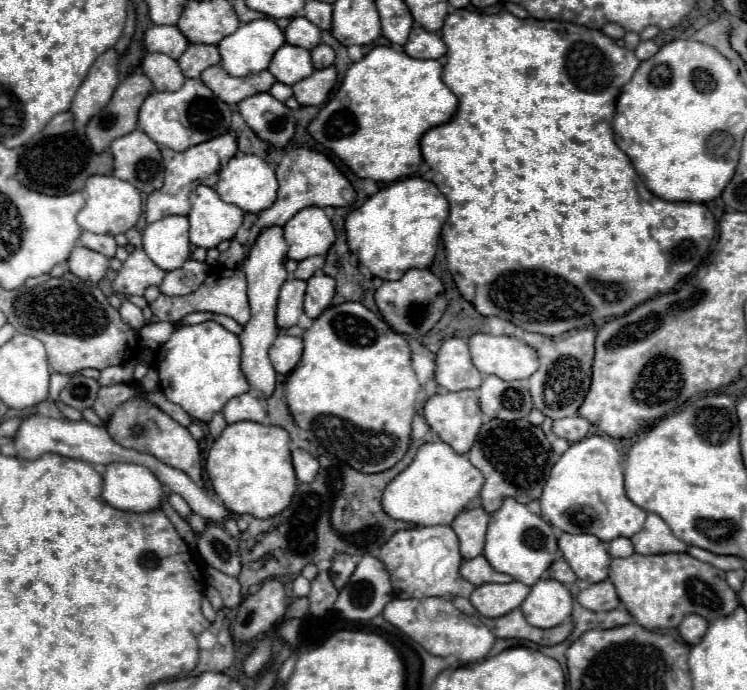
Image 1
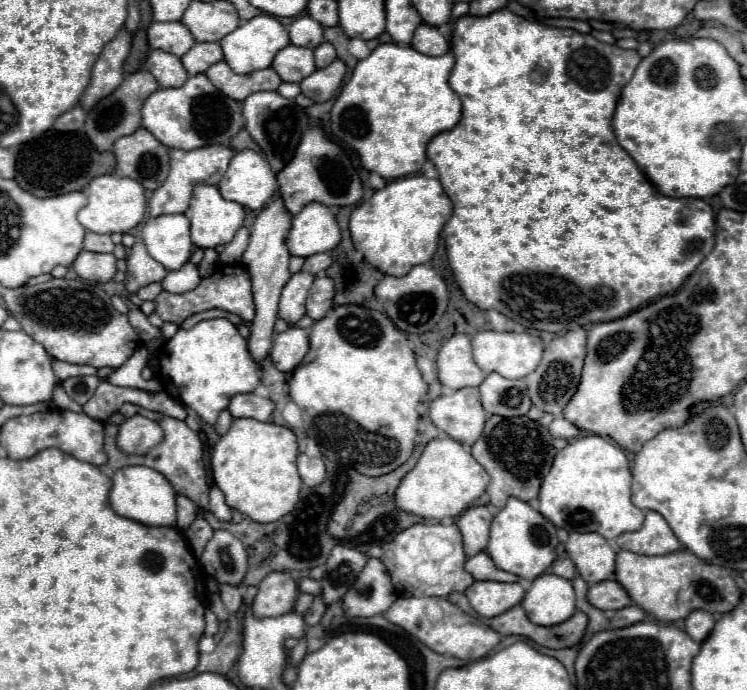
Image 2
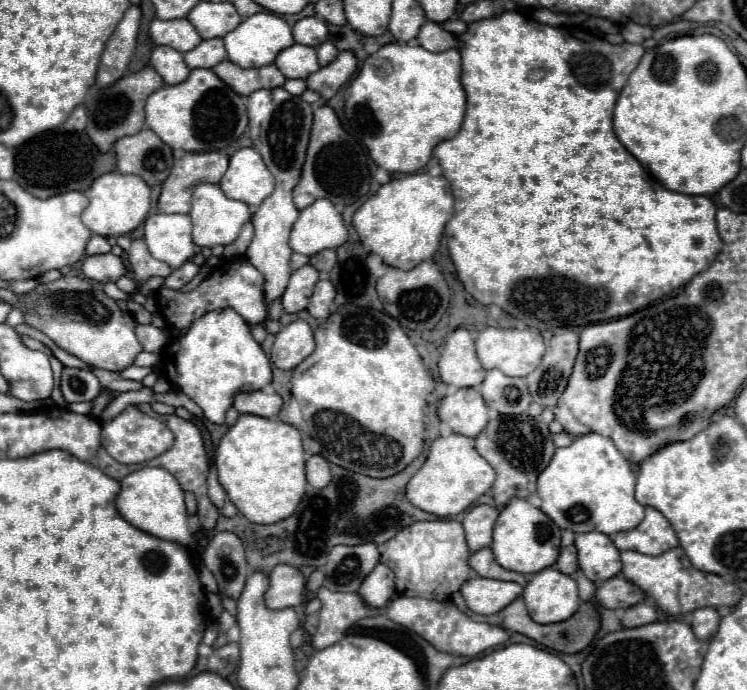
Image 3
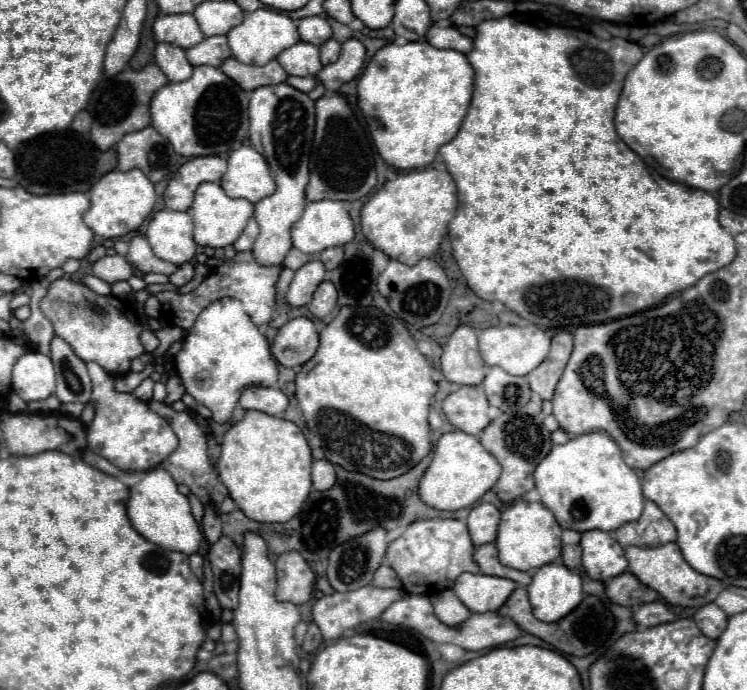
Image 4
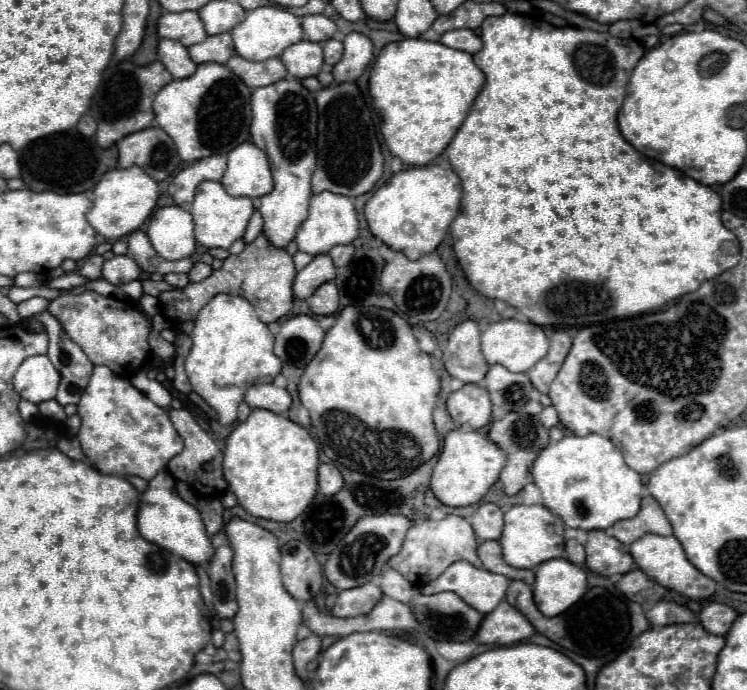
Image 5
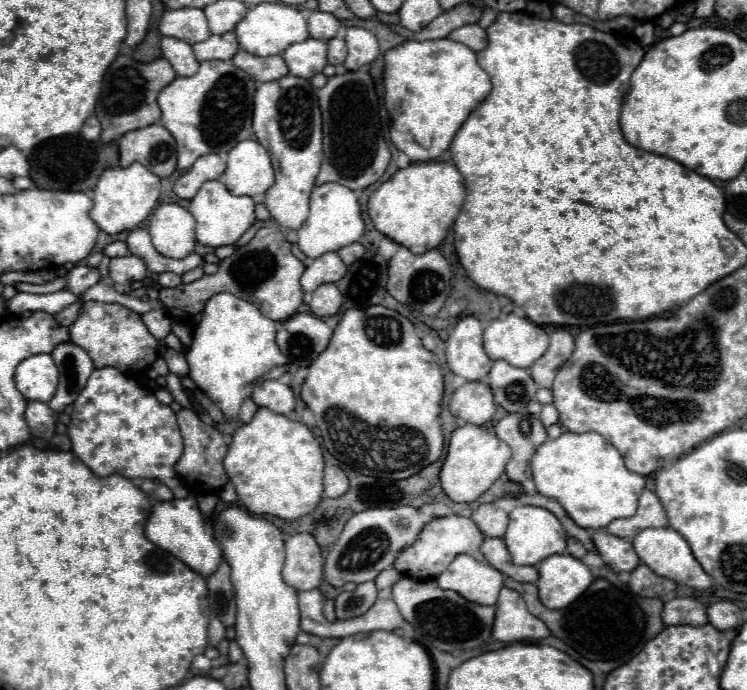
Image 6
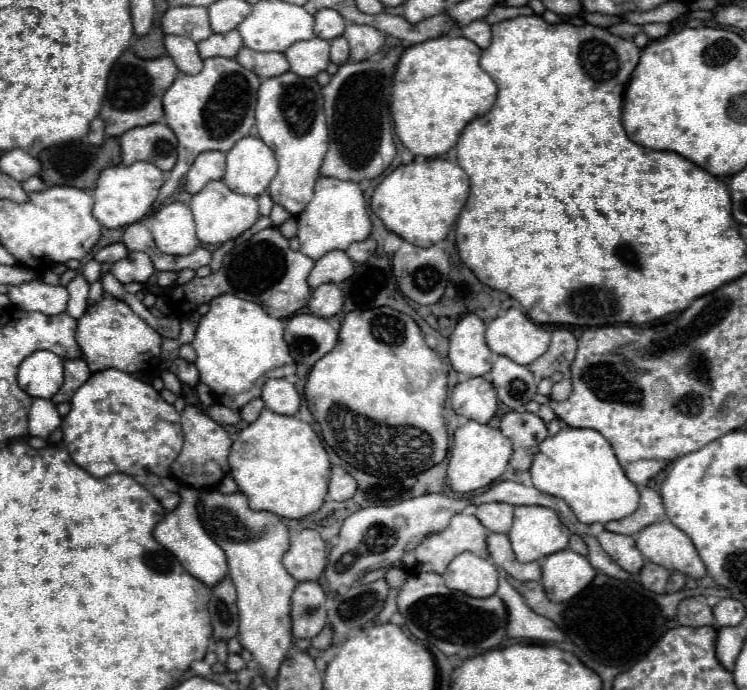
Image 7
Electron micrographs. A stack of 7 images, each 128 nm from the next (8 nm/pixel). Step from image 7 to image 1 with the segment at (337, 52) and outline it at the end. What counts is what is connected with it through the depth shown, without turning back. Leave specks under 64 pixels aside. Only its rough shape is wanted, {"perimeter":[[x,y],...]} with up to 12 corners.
{"perimeter":[[326,44],[312,50],[316,70],[332,66],[334,50]]}

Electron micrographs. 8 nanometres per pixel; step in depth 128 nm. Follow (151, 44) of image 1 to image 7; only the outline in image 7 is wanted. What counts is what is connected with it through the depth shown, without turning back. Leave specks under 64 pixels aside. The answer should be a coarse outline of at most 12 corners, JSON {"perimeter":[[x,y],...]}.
{"perimeter":[[178,6],[162,16],[166,34],[194,42],[212,34],[204,6]]}

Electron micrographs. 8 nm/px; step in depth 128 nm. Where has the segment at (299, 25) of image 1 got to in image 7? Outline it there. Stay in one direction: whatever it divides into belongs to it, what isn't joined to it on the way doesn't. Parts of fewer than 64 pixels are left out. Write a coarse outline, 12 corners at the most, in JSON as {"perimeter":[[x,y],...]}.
{"perimeter":[[318,10],[314,34],[332,40],[344,34],[346,20],[336,10]]}

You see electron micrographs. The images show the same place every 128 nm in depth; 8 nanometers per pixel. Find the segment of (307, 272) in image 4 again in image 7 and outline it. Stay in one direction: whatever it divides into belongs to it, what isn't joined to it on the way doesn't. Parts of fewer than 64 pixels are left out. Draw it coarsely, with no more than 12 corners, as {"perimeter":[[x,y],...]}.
{"perimeter":[[344,250],[316,260],[308,276],[310,288],[340,284],[354,274]]}

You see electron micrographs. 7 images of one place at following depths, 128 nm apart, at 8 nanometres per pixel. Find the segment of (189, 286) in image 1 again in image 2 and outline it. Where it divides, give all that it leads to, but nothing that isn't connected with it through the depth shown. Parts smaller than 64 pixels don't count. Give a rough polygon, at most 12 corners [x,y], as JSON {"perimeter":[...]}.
{"perimeter":[[192,262],[168,272],[162,288],[172,294],[196,288],[200,276]]}

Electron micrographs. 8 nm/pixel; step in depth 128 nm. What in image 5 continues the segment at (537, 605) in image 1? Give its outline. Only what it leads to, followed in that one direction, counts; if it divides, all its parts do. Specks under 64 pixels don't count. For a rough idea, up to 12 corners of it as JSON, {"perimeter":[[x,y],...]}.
{"perimeter":[[566,558],[536,568],[534,600],[558,616],[584,596],[586,570]]}

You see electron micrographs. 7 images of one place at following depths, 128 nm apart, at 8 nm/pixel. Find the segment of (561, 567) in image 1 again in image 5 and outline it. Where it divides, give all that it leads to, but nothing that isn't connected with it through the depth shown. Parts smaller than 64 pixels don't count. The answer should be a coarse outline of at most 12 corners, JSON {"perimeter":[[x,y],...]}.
{"perimeter":[[576,540],[566,542],[566,558],[584,566],[586,552]]}

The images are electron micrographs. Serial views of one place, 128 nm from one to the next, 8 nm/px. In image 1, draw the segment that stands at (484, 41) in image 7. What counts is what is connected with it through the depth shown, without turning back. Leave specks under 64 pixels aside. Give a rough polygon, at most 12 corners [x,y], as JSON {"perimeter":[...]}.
{"perimeter":[[414,26],[404,52],[412,58],[442,58],[446,44]]}

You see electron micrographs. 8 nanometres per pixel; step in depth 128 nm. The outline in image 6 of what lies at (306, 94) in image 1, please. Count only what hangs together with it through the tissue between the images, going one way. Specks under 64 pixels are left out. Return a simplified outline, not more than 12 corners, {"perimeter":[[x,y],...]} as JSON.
{"perimeter":[[366,28],[346,30],[346,70],[358,70],[378,56],[378,40]]}

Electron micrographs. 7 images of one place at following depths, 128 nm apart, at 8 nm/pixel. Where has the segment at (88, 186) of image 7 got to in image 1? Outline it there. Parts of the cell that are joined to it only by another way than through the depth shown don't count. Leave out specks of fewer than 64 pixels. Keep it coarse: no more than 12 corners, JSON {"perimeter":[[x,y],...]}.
{"perimeter":[[84,134],[36,138],[16,178],[34,192],[82,190],[112,174],[110,152],[96,154]]}

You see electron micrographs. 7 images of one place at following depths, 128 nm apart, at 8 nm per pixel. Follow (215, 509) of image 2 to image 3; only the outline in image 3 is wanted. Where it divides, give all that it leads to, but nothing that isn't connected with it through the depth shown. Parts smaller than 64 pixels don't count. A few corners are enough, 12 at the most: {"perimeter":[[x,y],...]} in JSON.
{"perimeter":[[216,468],[208,474],[208,496],[218,508],[224,506],[226,492],[216,480]]}

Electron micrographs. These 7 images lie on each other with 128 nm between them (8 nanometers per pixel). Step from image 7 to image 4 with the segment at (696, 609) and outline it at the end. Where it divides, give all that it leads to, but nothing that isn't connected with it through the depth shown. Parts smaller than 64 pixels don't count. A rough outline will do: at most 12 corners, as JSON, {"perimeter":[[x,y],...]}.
{"perimeter":[[664,602],[642,604],[634,610],[640,628],[676,620]]}

